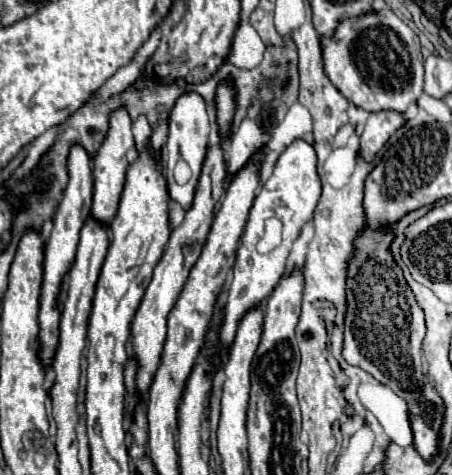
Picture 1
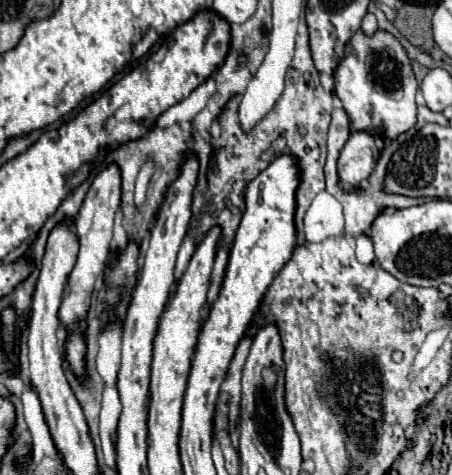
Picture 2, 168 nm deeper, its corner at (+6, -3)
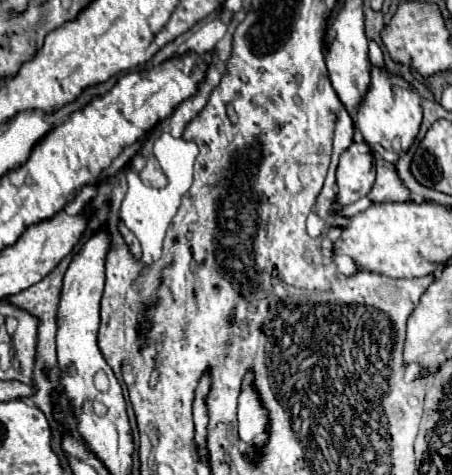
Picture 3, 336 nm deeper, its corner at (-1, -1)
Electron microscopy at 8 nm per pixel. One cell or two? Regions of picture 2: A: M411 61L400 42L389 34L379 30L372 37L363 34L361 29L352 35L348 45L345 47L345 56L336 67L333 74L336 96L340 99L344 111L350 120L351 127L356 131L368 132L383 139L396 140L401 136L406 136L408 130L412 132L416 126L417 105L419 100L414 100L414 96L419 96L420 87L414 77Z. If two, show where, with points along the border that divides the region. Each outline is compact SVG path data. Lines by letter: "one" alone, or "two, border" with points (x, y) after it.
A: one

